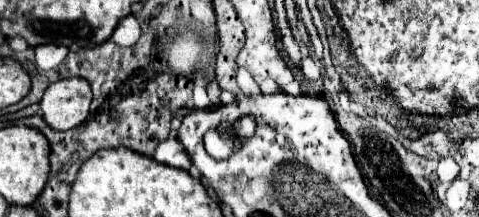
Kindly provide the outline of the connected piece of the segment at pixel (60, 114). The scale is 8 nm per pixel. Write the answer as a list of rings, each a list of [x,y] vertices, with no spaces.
[[[70,77],[52,83],[42,101],[42,117],[56,131],[66,131],[80,125],[90,111],[92,89],[90,83],[82,77]]]

